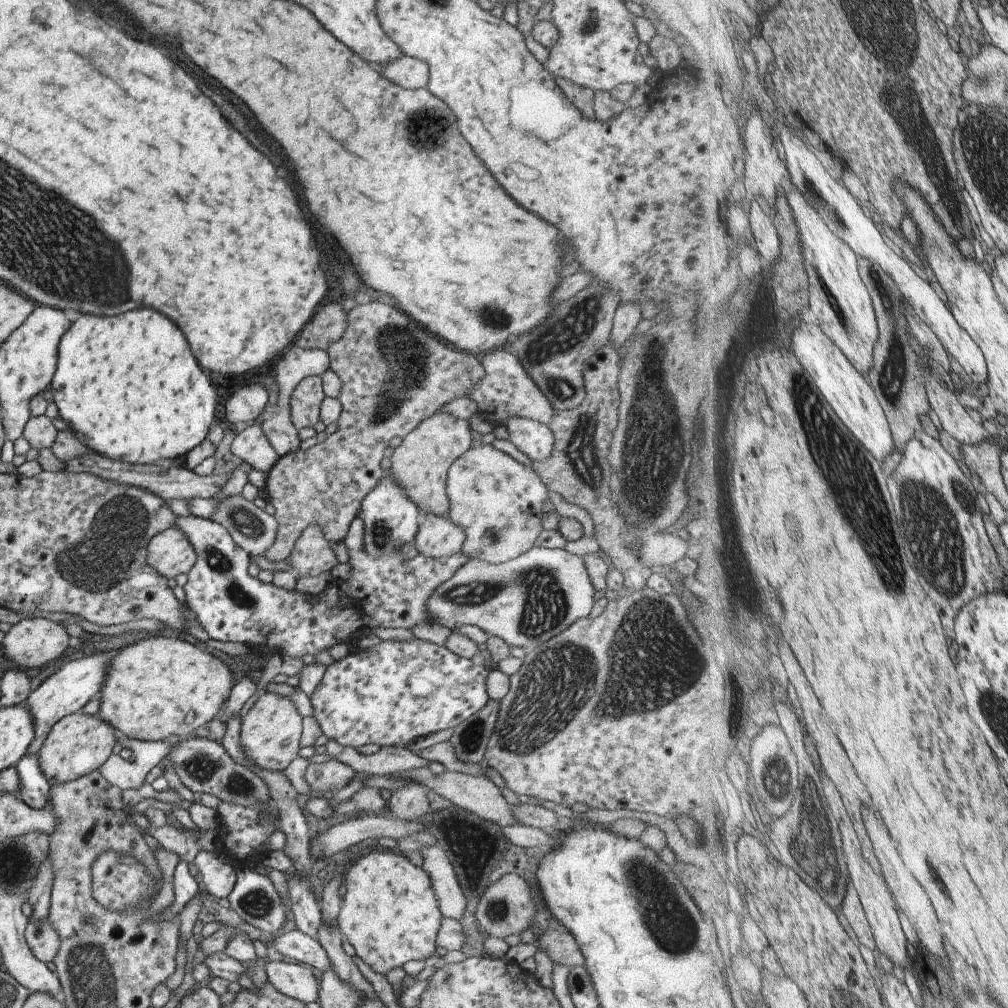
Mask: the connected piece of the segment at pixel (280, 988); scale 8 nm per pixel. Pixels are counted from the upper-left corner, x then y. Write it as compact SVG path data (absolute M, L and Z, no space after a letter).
M263 961L268 983L281 994L302 1003L317 1000L319 984L310 968L301 963L286 964L280 961Z

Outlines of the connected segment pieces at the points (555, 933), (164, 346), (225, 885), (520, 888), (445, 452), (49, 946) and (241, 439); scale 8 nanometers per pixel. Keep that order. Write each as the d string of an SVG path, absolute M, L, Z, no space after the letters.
M546 930L538 942L540 947L546 948L553 962L558 962L570 967L584 967L586 965L584 954L575 940L575 937L567 930Z
M152 308L118 316L81 316L62 336L57 349L52 398L60 418L96 454L132 465L153 465L186 456L207 439L218 408L218 392L196 362L180 328Z
M201 849L195 857L196 866L202 874L202 882L208 892L220 899L227 898L234 889L237 870L217 851Z
M512 873L490 884L487 892L479 900L476 919L488 935L505 939L513 934L520 935L527 930L535 919L536 911L530 884L521 875Z
M437 411L419 423L403 439L391 457L390 470L395 475L396 481L419 507L422 514L430 513L450 519L451 507L445 492L447 473L452 464L471 448L472 428L469 420Z
M49 918L41 921L30 919L25 931L25 940L32 954L42 963L51 962L61 946L60 936Z
M258 423L244 426L244 430L237 433L231 451L255 470L264 473L270 473L281 458L270 445Z

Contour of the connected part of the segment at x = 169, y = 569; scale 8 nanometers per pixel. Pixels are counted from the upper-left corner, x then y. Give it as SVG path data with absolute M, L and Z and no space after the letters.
M179 527L156 534L147 547L147 562L166 579L188 573L196 563L197 553Z

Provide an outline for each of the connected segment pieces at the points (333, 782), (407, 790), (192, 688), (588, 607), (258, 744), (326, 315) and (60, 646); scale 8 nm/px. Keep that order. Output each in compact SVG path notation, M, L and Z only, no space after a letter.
M333 759L326 763L310 762L308 768L306 768L304 778L310 788L314 790L321 793L325 790L336 792L348 785L356 774L350 766Z
M407 783L392 794L390 808L398 819L414 821L430 810L427 793L422 783Z
M156 634L136 644L130 644L114 654L109 678L98 696L101 699L98 716L112 725L118 735L129 739L140 741L184 739L200 726L218 718L235 684L230 668L210 652L180 640L175 635L166 638Z
M534 546L521 556L502 563L477 559L465 563L430 596L427 601L428 619L449 629L463 625L477 626L510 647L517 646L530 651L537 648L538 644L555 638L579 619L587 618L592 612L596 592L582 557L564 549L551 550Z
M266 692L252 709L241 718L241 744L245 749L247 761L262 769L284 771L299 754L303 732L303 716L298 712L290 697Z
M338 302L322 306L322 310L316 312L312 324L306 324L302 330L302 336L295 341L302 349L327 349L337 342L347 330L346 312Z
M24 618L8 630L1 645L4 654L18 664L15 668L30 670L55 662L69 647L70 638L62 624L46 618Z

